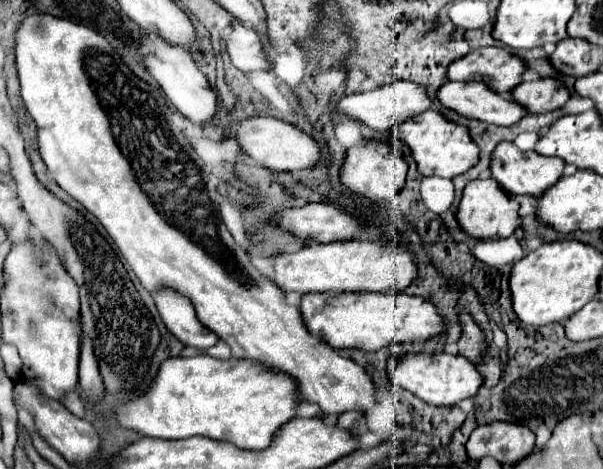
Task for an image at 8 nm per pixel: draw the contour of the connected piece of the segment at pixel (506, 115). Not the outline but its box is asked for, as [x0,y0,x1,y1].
[438,82,528,126]

